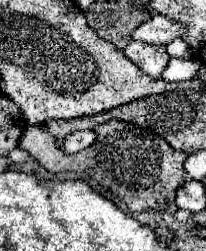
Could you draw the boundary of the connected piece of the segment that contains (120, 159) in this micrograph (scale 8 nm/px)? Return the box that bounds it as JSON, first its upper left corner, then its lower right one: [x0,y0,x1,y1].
[20,122,190,212]

